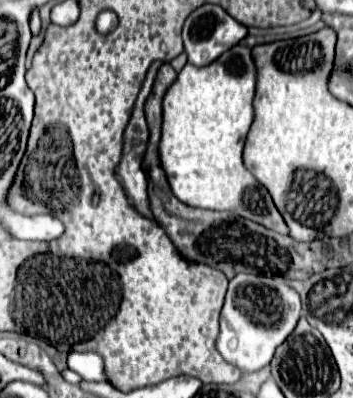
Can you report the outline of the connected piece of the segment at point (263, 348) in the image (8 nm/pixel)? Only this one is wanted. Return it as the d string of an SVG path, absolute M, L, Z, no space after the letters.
M239 273L229 281L229 291L219 317L219 335L215 347L225 361L237 365L243 373L259 371L271 363L275 349L293 333L299 317L299 293L295 293L295 289L291 289L287 283L263 275Z

